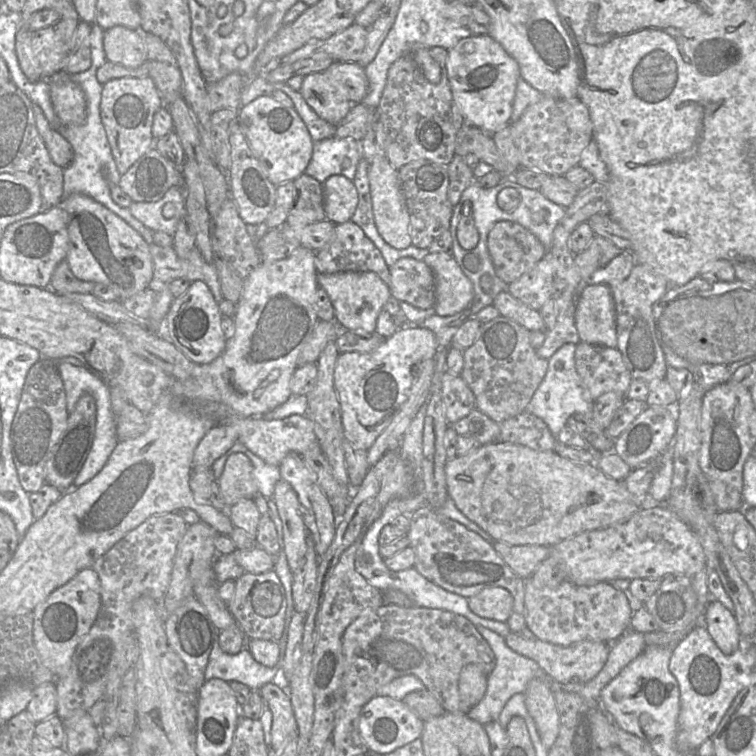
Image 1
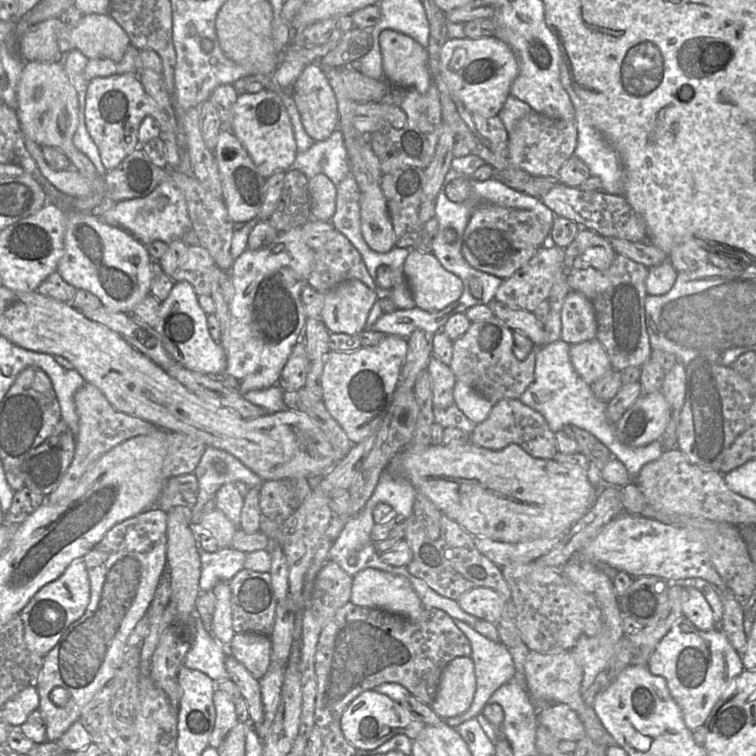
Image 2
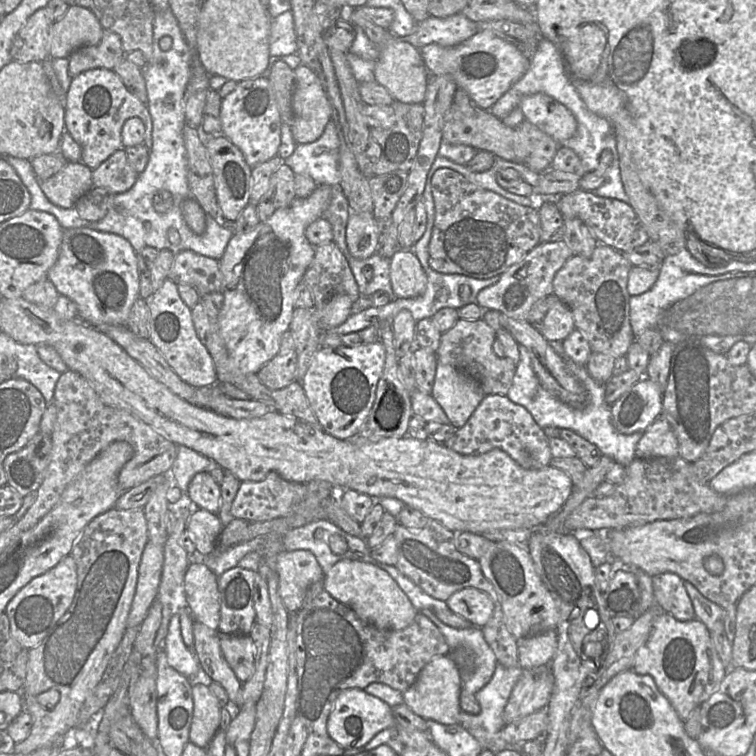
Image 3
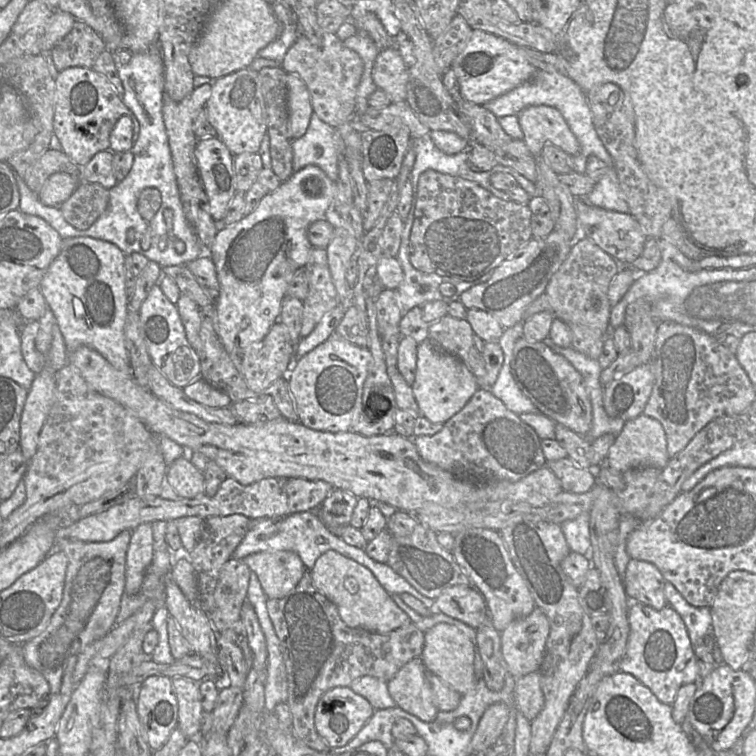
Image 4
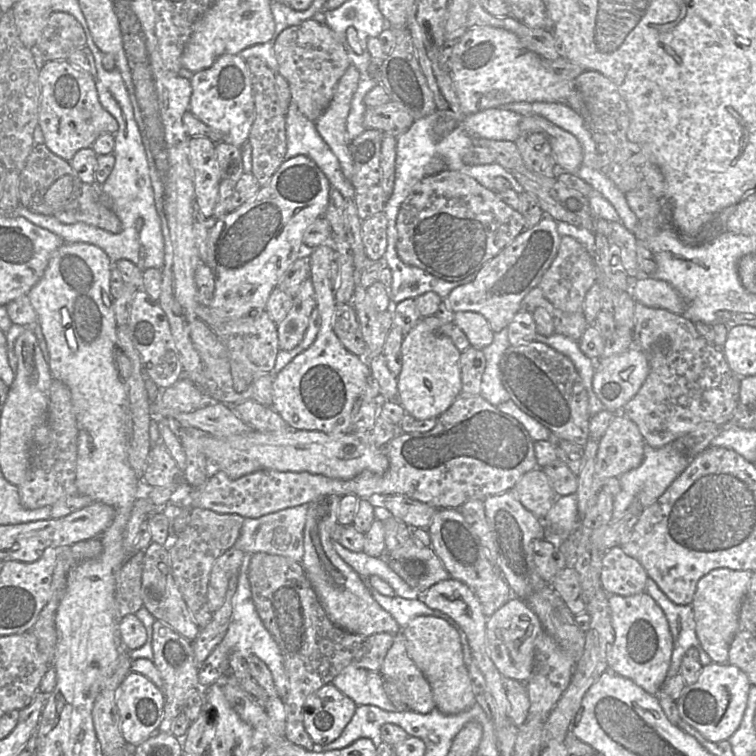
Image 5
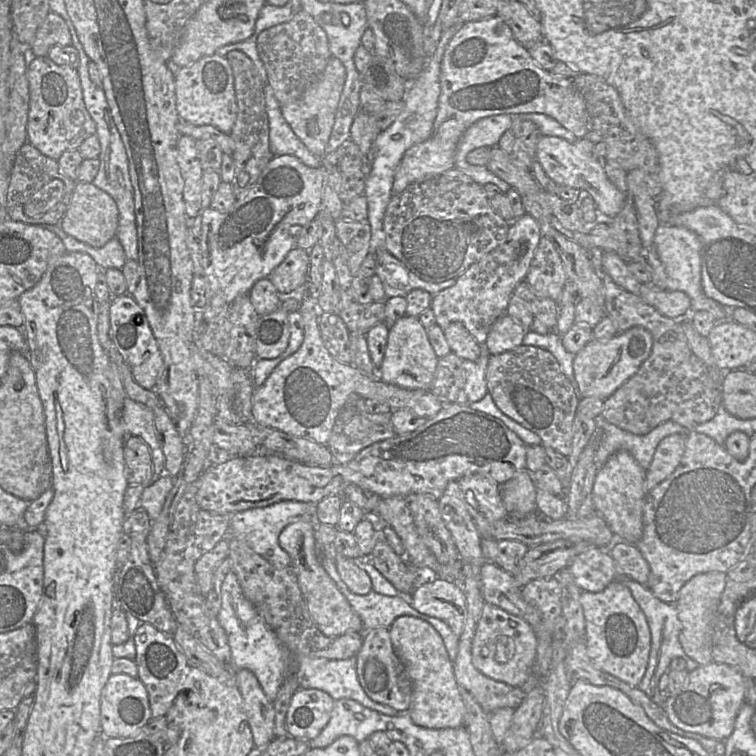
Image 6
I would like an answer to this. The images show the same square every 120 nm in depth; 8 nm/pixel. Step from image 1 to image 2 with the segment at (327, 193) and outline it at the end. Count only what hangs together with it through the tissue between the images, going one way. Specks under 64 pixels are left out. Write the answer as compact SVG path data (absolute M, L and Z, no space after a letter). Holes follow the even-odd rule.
M318 174L308 183L313 219L330 221L336 209L337 185L324 174Z

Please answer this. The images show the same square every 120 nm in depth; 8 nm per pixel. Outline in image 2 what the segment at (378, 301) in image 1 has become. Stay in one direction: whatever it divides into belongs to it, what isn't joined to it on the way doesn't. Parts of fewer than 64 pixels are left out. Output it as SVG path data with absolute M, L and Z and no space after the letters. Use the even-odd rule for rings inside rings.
M347 281L323 293L323 309L319 319L330 333L357 334L366 330L367 317L378 300L375 291L361 281Z

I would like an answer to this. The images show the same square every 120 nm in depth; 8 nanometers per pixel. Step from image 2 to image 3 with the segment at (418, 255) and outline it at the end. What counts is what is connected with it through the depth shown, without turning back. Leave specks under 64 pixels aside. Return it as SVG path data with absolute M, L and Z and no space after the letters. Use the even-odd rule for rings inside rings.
M397 250L391 256L390 282L397 298L416 298L427 287L427 275L411 250Z

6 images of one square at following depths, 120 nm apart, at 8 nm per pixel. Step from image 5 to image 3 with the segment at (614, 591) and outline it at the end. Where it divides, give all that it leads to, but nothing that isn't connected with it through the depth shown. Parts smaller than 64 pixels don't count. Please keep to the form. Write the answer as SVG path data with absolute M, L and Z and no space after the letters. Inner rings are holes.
M663 573L651 579L655 604L680 621L695 619L691 599L680 576L674 573Z

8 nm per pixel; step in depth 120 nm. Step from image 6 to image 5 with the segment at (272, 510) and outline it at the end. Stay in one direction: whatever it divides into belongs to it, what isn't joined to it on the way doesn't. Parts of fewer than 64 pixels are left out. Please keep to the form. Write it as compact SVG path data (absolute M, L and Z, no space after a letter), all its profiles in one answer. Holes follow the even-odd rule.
M308 504L286 508L259 518L245 518L234 548L247 555L267 553L300 563L304 555L304 529Z

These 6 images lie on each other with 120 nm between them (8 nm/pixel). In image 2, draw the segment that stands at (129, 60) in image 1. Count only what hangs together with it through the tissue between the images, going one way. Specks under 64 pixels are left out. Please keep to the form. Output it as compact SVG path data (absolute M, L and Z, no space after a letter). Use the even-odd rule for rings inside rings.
M82 15L68 35L69 51L79 50L88 59L120 61L131 46L124 29L109 15Z

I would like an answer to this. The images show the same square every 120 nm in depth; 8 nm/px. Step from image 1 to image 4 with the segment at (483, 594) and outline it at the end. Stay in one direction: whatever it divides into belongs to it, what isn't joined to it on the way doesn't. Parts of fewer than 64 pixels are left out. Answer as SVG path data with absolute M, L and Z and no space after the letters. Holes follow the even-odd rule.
M472 585L448 587L434 600L434 609L437 612L455 618L476 630L487 619L485 599Z

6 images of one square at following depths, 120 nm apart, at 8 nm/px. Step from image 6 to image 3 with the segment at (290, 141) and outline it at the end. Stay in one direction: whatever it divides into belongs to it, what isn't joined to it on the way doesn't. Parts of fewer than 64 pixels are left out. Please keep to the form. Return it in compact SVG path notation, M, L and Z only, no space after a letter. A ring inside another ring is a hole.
M330 120L321 137L311 143L298 144L294 136L296 149L285 159L296 175L311 177L318 185L338 187L341 176L339 169L339 138L337 129Z

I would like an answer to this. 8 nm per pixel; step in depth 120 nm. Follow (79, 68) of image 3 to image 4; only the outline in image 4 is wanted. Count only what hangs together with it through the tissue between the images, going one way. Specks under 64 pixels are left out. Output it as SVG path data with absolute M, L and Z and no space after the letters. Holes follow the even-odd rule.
M77 20L72 30L49 52L58 71L70 67L92 68L98 56L106 51L106 45L101 36L89 25Z

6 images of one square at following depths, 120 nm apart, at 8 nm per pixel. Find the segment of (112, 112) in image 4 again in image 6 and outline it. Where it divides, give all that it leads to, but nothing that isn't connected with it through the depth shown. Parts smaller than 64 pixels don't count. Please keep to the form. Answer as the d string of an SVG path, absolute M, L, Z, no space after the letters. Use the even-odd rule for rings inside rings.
M34 57L27 65L29 111L27 141L43 155L57 160L67 151L77 150L85 139L95 135L96 124L87 111L78 71L59 66L47 57Z

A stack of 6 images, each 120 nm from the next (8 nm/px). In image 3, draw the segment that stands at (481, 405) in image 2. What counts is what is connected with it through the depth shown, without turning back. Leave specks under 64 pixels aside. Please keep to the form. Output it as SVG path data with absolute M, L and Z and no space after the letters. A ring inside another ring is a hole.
M438 362L430 395L442 407L455 428L462 427L485 396L480 384L470 375Z

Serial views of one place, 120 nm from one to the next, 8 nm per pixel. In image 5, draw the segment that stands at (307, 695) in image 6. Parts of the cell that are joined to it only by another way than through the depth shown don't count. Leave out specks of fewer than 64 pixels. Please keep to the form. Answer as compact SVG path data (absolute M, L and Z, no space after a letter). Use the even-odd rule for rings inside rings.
M331 683L310 694L303 707L306 732L317 745L340 737L351 721L357 704Z

